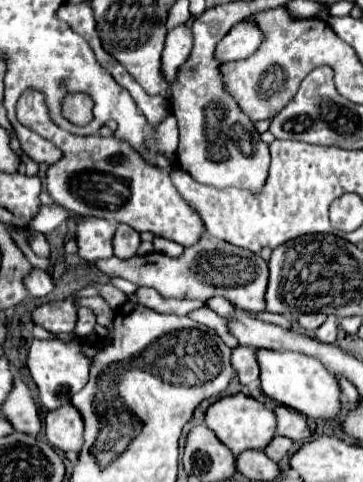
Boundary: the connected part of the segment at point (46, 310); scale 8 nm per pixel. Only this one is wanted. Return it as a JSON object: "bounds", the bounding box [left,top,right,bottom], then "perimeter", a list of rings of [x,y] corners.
{"bounds":[33,298,75,334],"perimeter":[[[65,298],[61,302],[49,302],[33,310],[33,324],[53,334],[73,332],[75,328],[75,302]]]}

